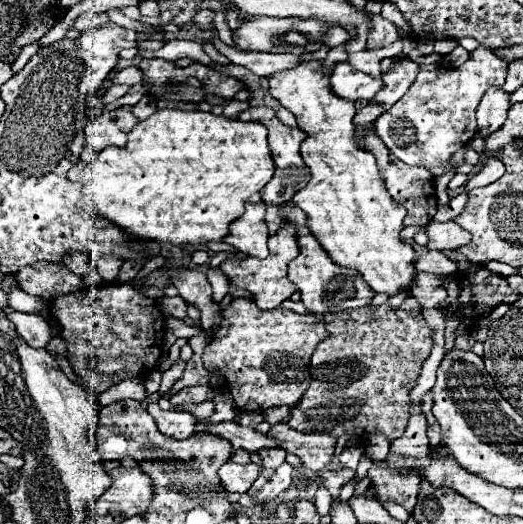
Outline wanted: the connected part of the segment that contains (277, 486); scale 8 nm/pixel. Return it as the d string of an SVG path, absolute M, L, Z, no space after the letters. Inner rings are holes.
M283 463L277 469L263 469L259 473L259 479L247 493L255 501L255 505L267 505L269 501L275 501L277 495L291 485L291 481L293 481L293 467L289 463Z

